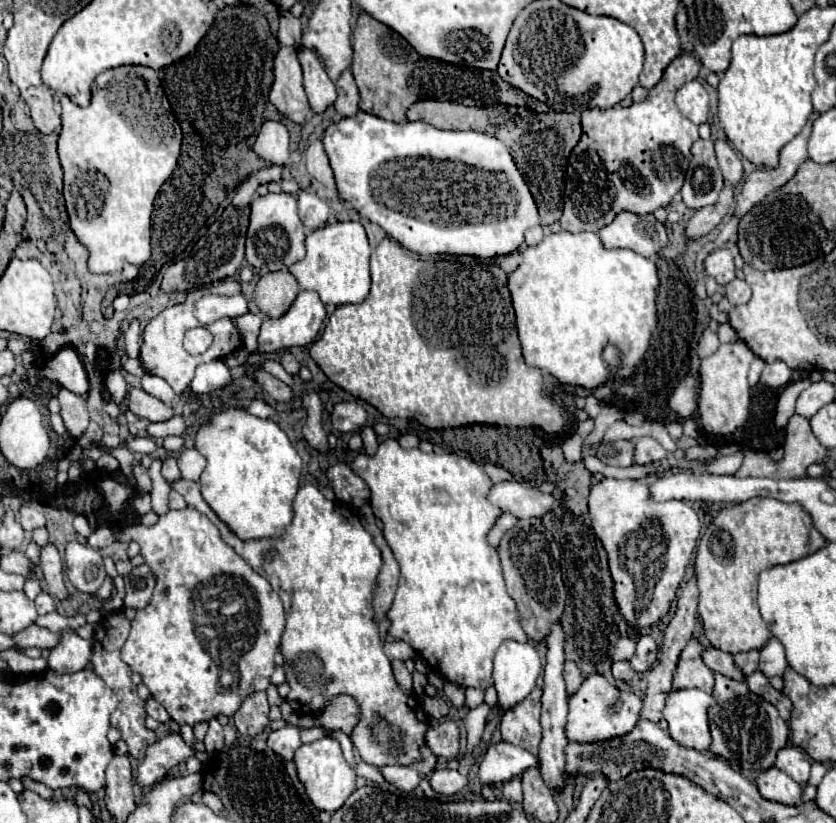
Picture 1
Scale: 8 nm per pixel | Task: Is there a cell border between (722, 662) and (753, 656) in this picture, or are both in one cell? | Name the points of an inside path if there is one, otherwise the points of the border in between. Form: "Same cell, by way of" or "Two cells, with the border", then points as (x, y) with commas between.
Two cells, with the border (734, 656), (734, 660), (737, 664), (737, 667), (739, 667), (739, 669), (741, 669), (741, 671), (743, 671), (743, 673), (745, 673), (746, 676)

